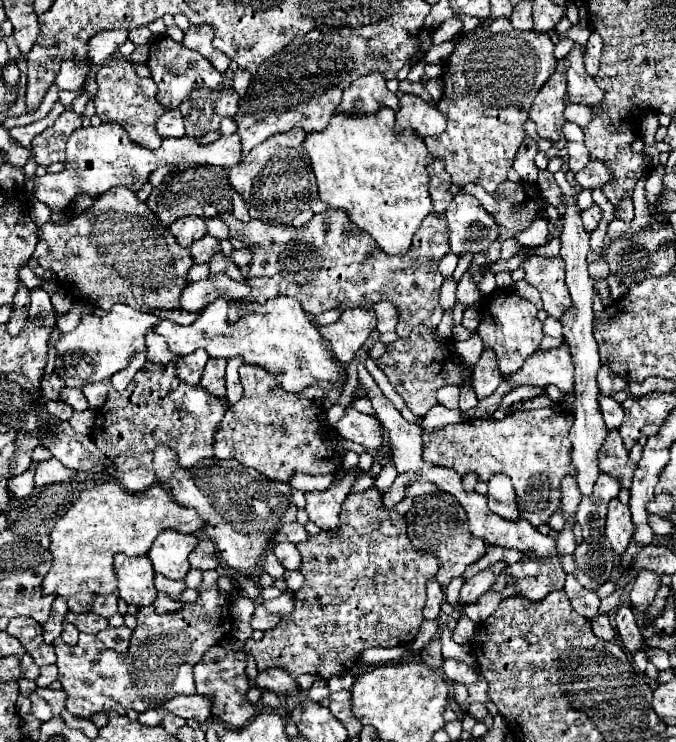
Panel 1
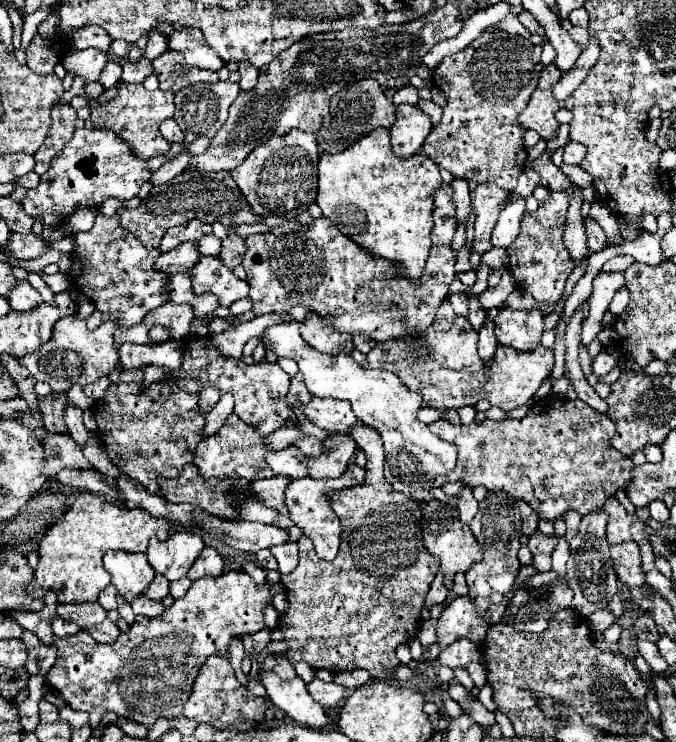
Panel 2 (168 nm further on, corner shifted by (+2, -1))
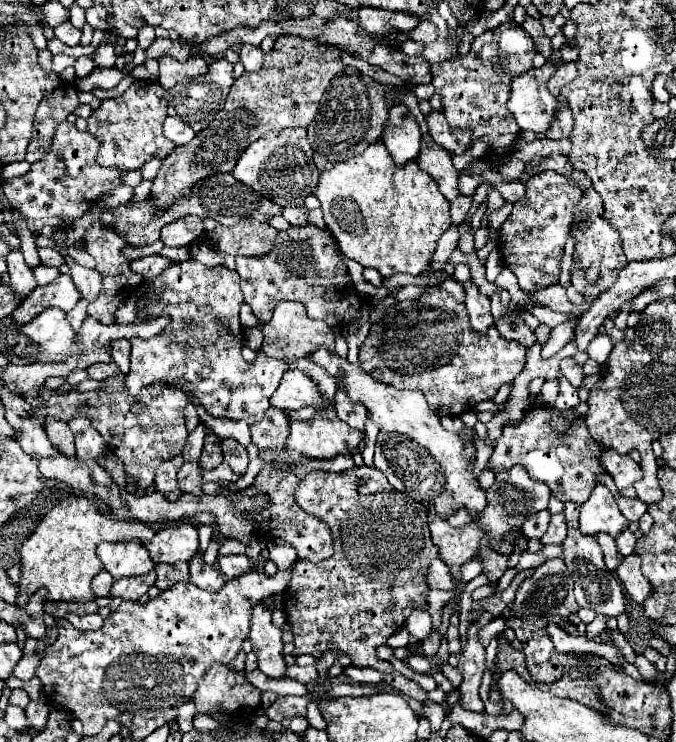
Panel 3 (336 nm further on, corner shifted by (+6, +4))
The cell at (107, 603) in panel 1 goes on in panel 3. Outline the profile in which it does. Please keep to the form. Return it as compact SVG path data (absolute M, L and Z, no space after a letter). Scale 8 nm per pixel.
M102 570L94 580L92 580L92 590L98 598L110 598L110 588L114 584L114 578L110 576L110 572Z

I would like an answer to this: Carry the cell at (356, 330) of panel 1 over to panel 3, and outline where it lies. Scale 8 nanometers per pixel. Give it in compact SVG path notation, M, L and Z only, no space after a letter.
M280 302L274 308L272 320L264 324L262 332L264 332L262 352L274 358L282 358L286 362L294 362L296 358L308 358L308 354L312 354L320 346L326 346L330 352L334 352L334 330L326 322L308 318L306 308L298 302Z

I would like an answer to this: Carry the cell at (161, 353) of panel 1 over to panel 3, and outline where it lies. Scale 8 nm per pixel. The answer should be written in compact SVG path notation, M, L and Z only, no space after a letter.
M122 338L122 340L112 342L110 352L112 352L112 358L114 358L114 362L118 364L118 368L120 368L124 374L128 374L128 370L130 370L130 340Z

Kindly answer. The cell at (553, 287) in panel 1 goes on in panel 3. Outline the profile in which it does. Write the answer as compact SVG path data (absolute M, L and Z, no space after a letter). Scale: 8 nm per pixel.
M540 172L526 182L526 194L514 204L512 214L502 224L500 242L498 242L498 248L500 248L506 268L510 268L516 274L518 284L524 292L532 292L536 288L558 284L560 262L564 256L564 242L566 242L566 236L570 234L574 208L578 206L580 198L582 198L582 188L570 184L570 180L566 176L558 176L556 172Z

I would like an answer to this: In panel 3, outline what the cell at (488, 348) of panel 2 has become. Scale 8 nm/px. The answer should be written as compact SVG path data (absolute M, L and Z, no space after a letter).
M466 282L464 288L466 288L464 304L466 304L468 314L470 314L470 324L476 332L486 334L488 328L494 324L494 318L490 314L490 300L486 296L480 296L474 282Z

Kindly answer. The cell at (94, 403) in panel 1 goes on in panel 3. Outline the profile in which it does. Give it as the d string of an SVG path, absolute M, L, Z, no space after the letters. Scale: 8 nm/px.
M110 362L110 364L92 364L86 368L86 372L88 372L90 380L106 380L106 378L118 374L120 370L114 362Z

